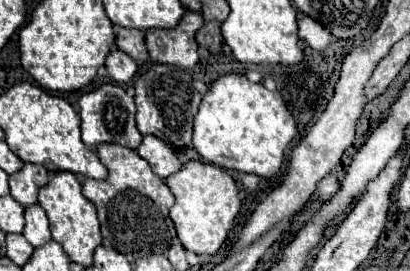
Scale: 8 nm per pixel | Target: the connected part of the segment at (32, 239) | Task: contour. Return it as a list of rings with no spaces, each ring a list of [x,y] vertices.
[[[36,203],[34,207],[26,207],[24,219],[26,219],[26,225],[24,225],[22,235],[28,239],[30,245],[40,247],[40,245],[44,245],[46,241],[50,241],[48,217],[46,217],[44,209],[42,209],[38,203]]]

